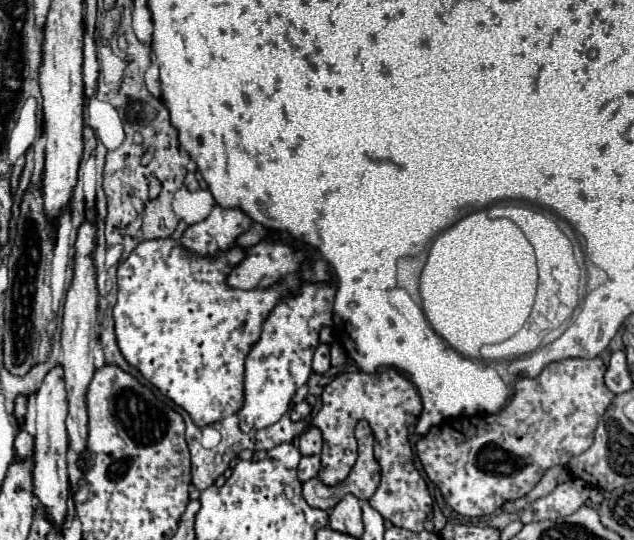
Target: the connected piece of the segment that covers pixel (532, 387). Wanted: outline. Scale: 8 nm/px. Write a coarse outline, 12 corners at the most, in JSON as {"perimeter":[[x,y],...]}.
{"perimeter":[[602,358],[520,378],[500,414],[416,452],[462,516],[586,452],[614,394]]}

